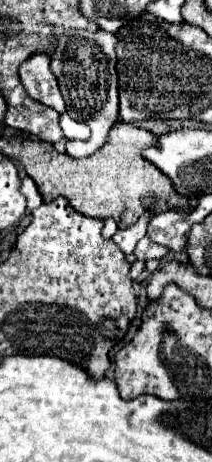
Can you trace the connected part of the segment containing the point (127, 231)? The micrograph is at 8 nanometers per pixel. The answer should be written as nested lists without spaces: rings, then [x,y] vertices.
[[[148,212],[148,214],[142,214],[142,218],[138,218],[136,224],[132,224],[130,228],[124,228],[124,230],[118,230],[114,234],[114,242],[118,244],[118,248],[124,252],[124,254],[132,254],[132,250],[136,248],[138,240],[146,236],[146,230],[148,230],[148,222],[154,214]]]

